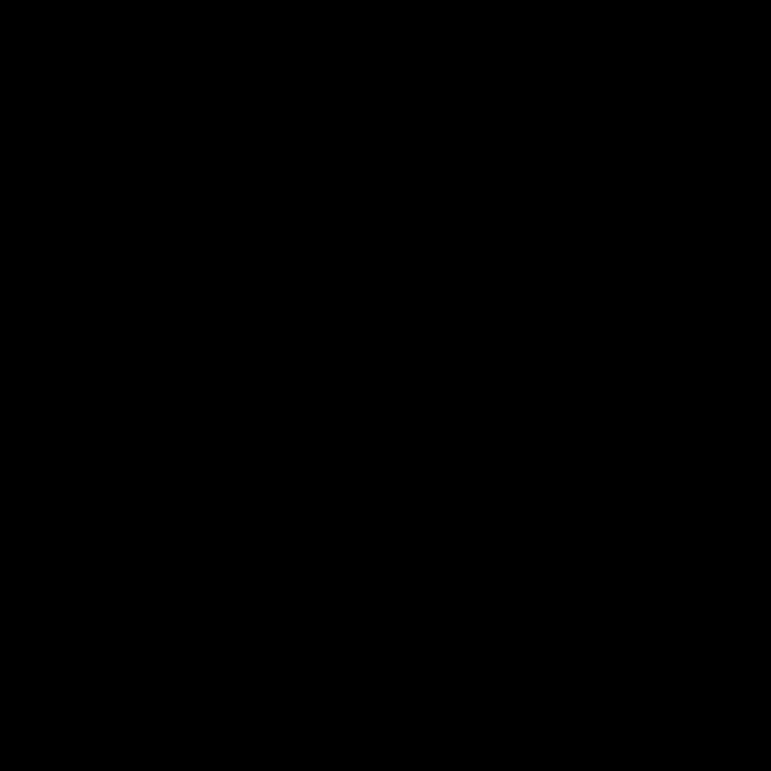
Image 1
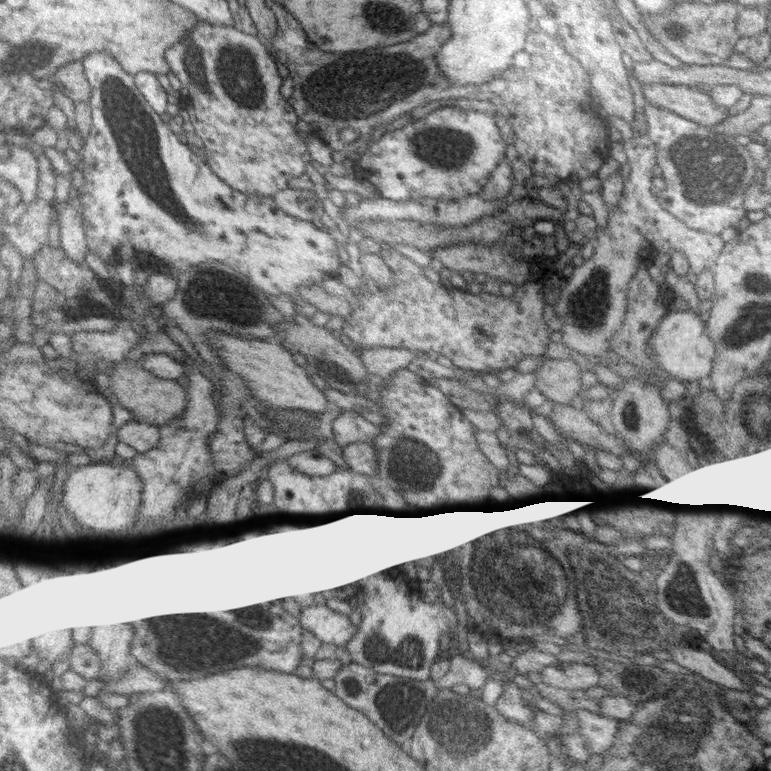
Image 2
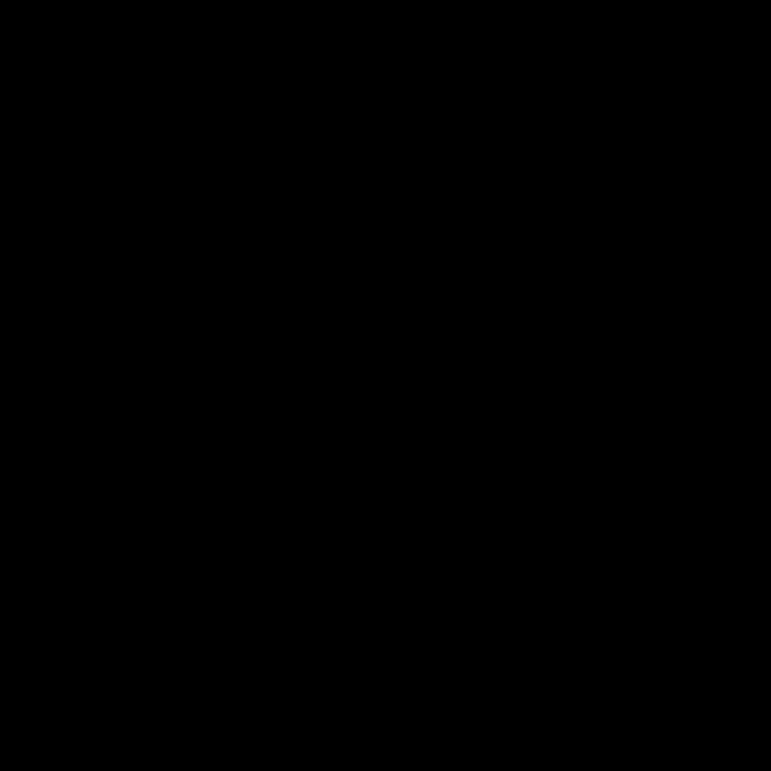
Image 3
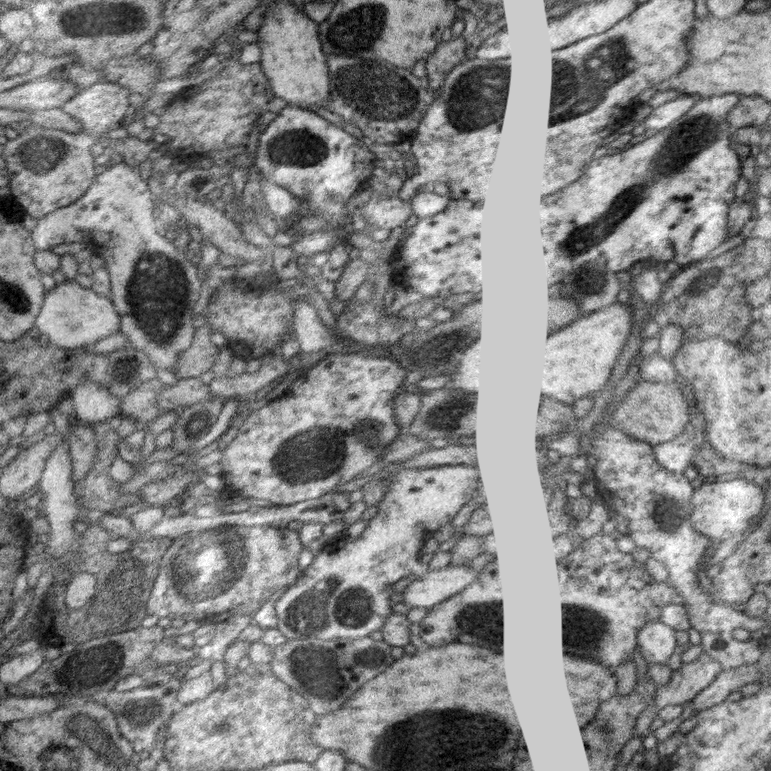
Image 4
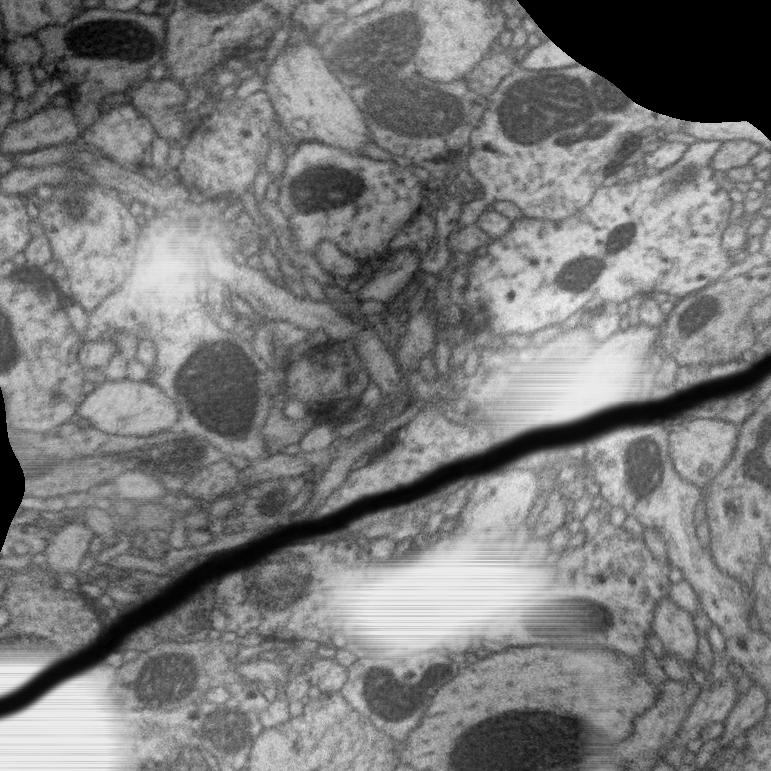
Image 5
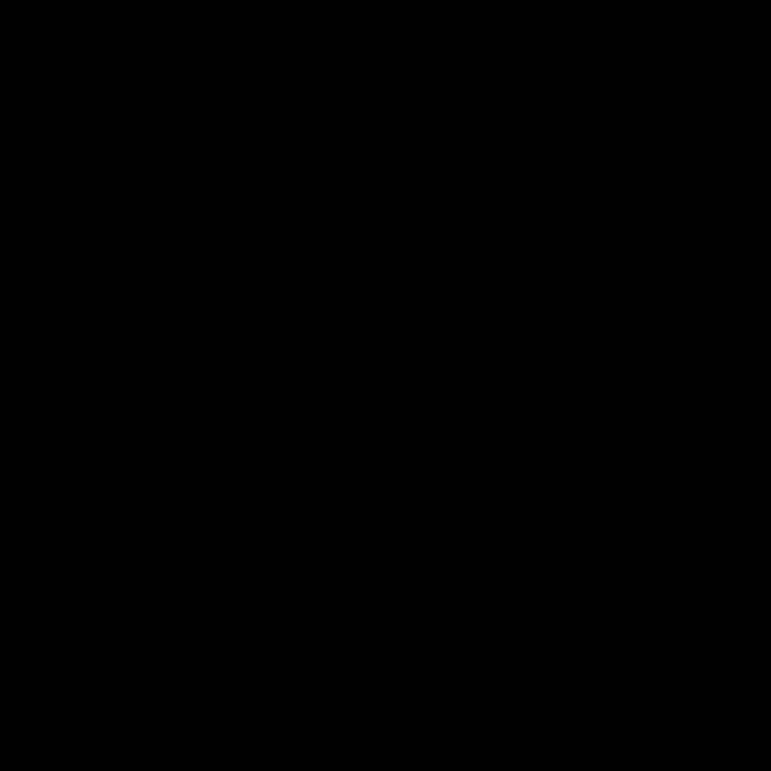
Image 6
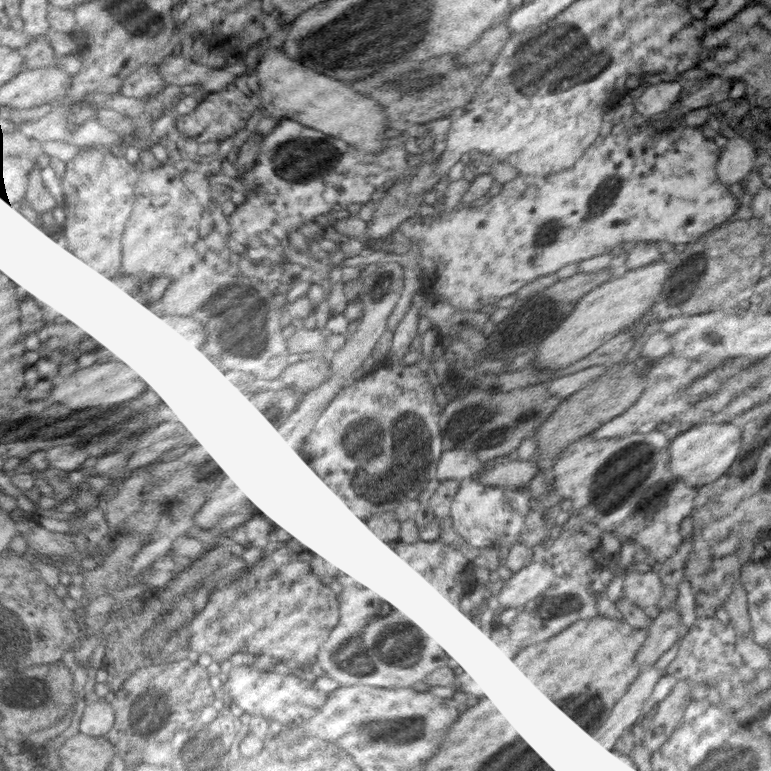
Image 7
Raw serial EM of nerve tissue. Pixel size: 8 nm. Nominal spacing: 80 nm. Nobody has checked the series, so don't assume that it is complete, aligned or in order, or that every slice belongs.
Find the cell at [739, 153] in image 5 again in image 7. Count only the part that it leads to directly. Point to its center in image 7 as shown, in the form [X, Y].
[705, 93]

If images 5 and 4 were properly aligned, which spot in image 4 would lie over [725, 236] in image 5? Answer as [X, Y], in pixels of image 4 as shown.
[732, 200]

